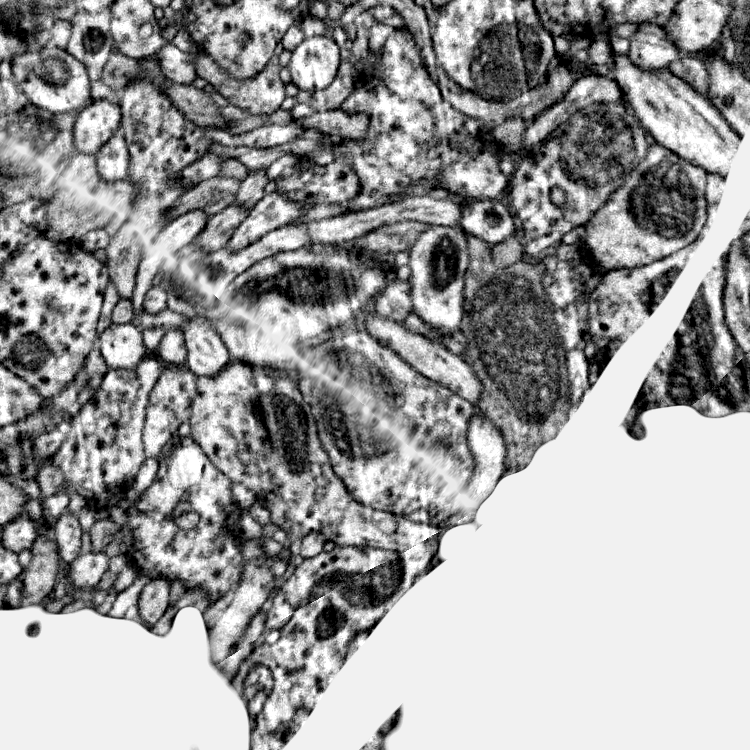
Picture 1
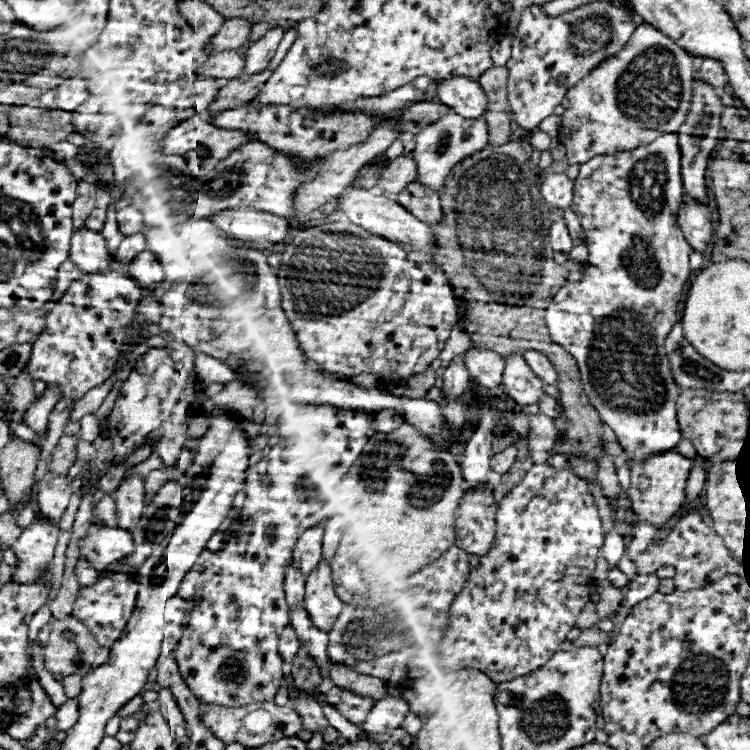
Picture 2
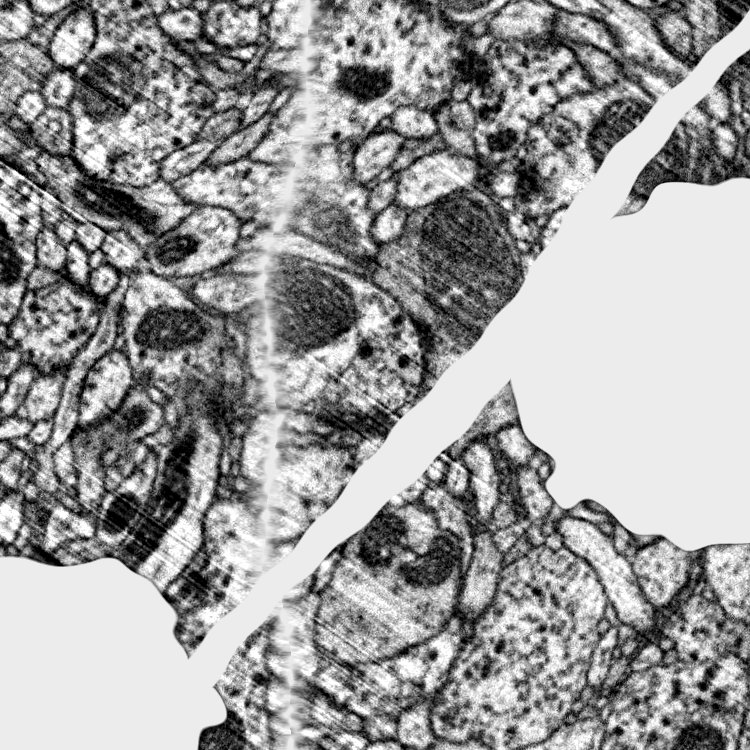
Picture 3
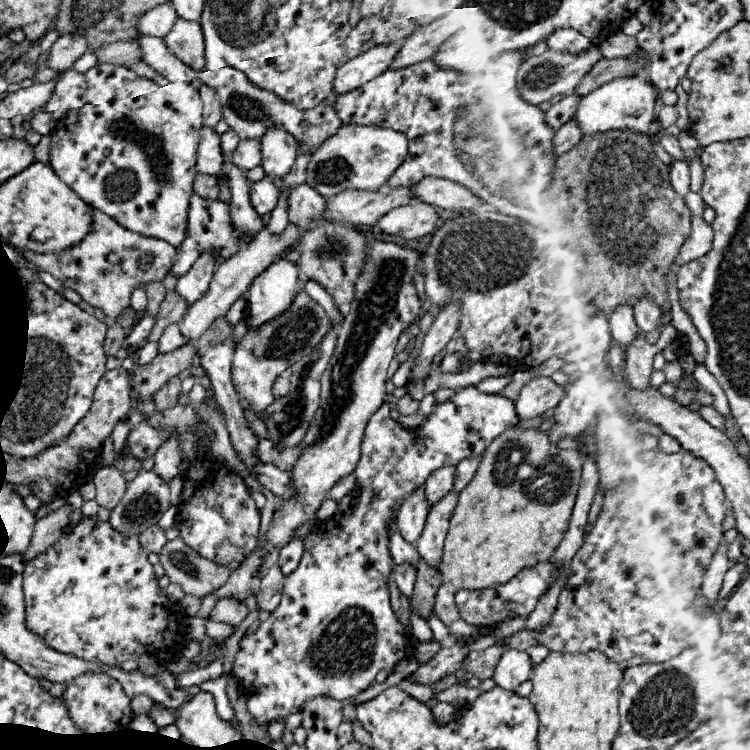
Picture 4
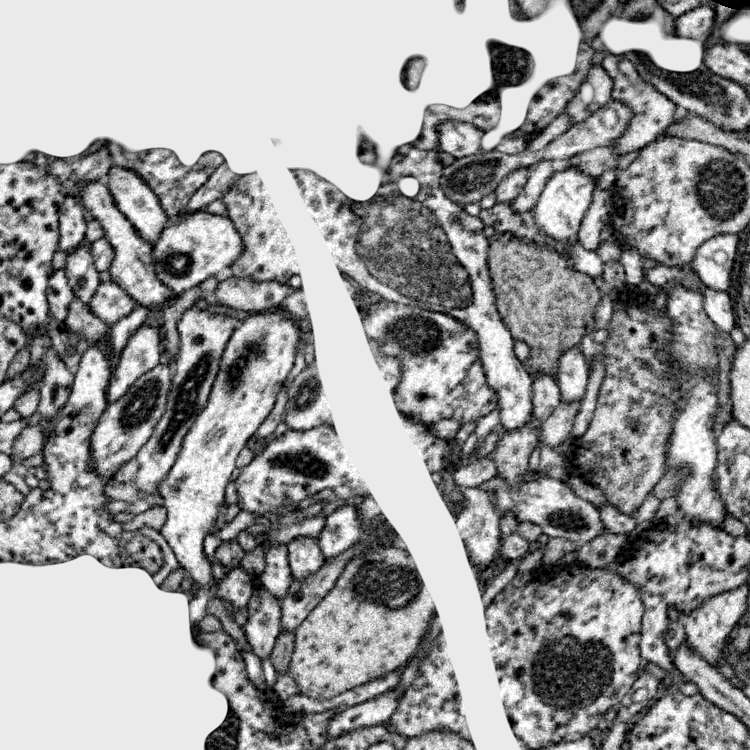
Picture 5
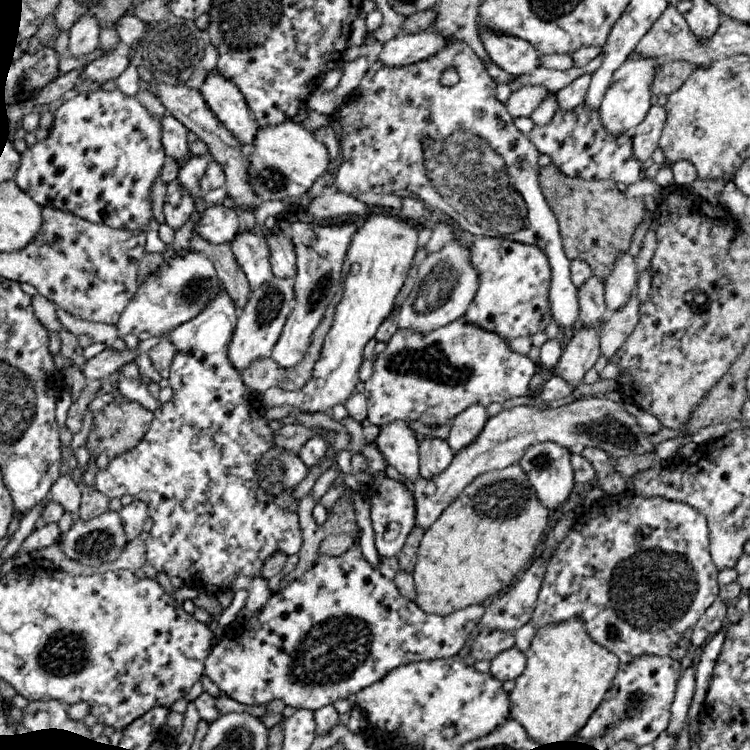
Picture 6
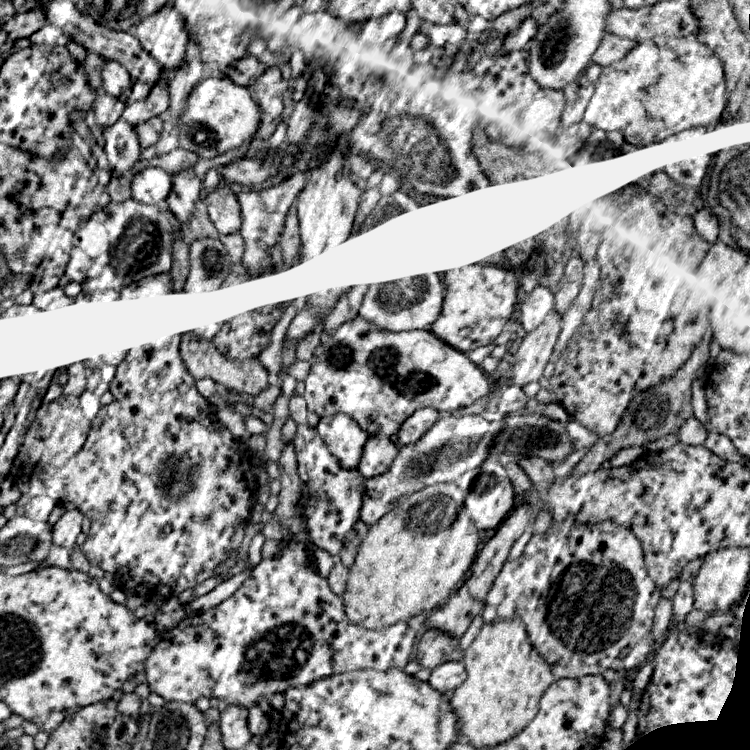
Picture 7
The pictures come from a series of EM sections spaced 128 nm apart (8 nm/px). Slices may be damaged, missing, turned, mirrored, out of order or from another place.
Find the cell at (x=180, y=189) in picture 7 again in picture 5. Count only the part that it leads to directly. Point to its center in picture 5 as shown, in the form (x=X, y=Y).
(x=141, y=354)

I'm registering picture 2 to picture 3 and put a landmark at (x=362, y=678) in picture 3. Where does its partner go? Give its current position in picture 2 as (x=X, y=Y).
(x=377, y=629)

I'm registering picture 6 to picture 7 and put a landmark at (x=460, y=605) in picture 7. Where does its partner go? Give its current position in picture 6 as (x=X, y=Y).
(x=524, y=591)

